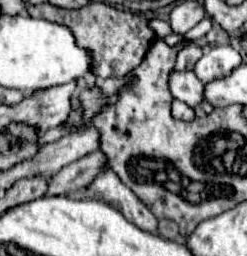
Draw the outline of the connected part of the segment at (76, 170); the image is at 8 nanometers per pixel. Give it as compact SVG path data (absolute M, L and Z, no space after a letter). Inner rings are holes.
M101 150L91 152L89 156L83 156L81 160L61 168L55 176L49 178L49 192L47 196L67 196L71 192L81 190L85 184L89 184L99 170L105 164L105 156Z

